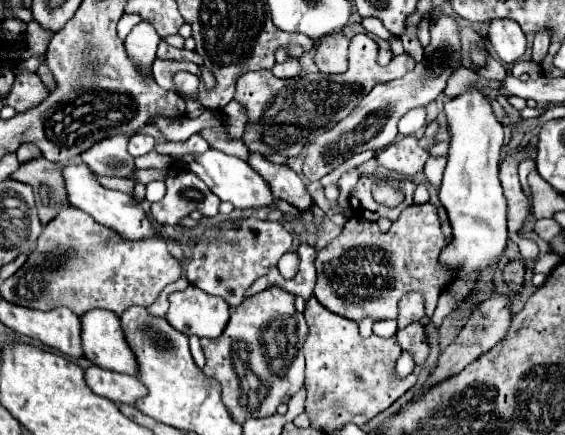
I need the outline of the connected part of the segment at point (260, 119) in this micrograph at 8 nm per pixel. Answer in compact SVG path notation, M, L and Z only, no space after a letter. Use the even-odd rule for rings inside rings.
M358 34L350 42L350 66L344 74L304 74L288 80L276 78L270 70L248 72L236 84L234 100L246 106L250 122L242 136L250 152L298 156L310 132L336 124L346 118L360 100L376 86L399 79L415 68L414 58L408 54L395 56L388 66L378 66L378 46L366 34Z

